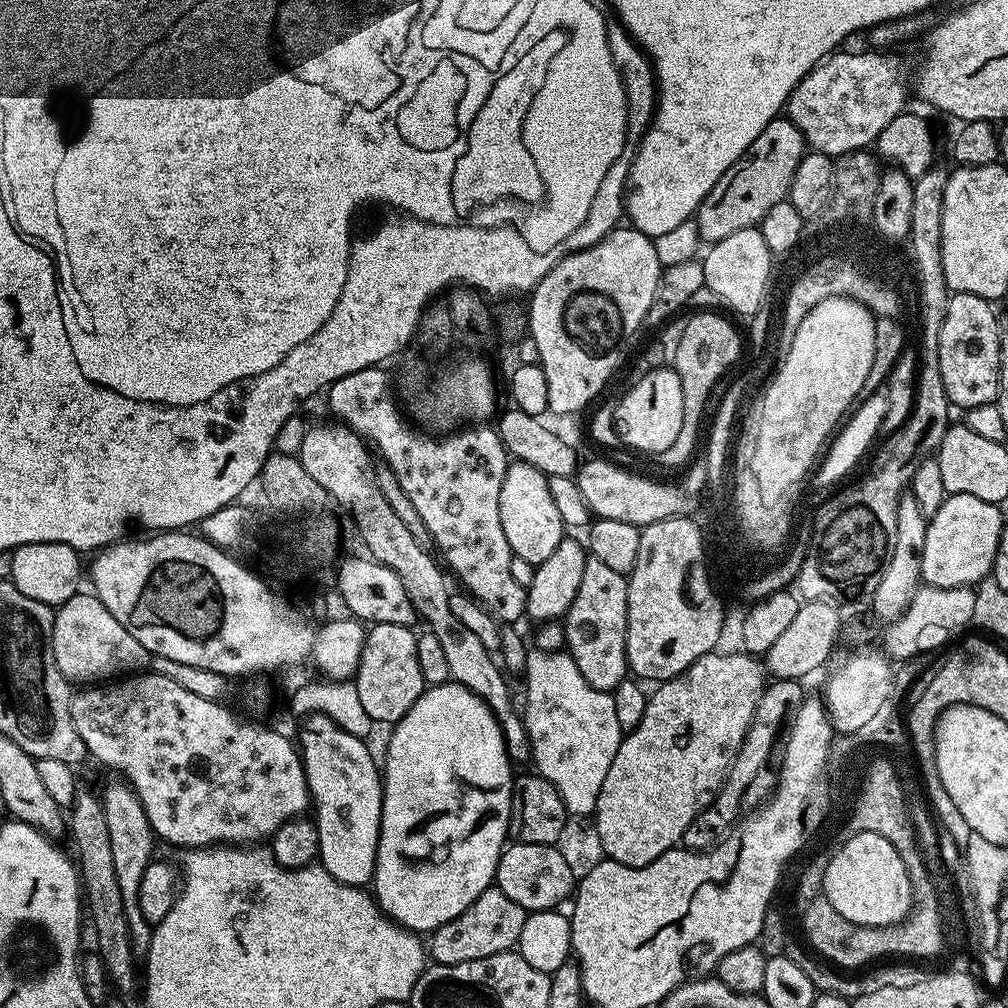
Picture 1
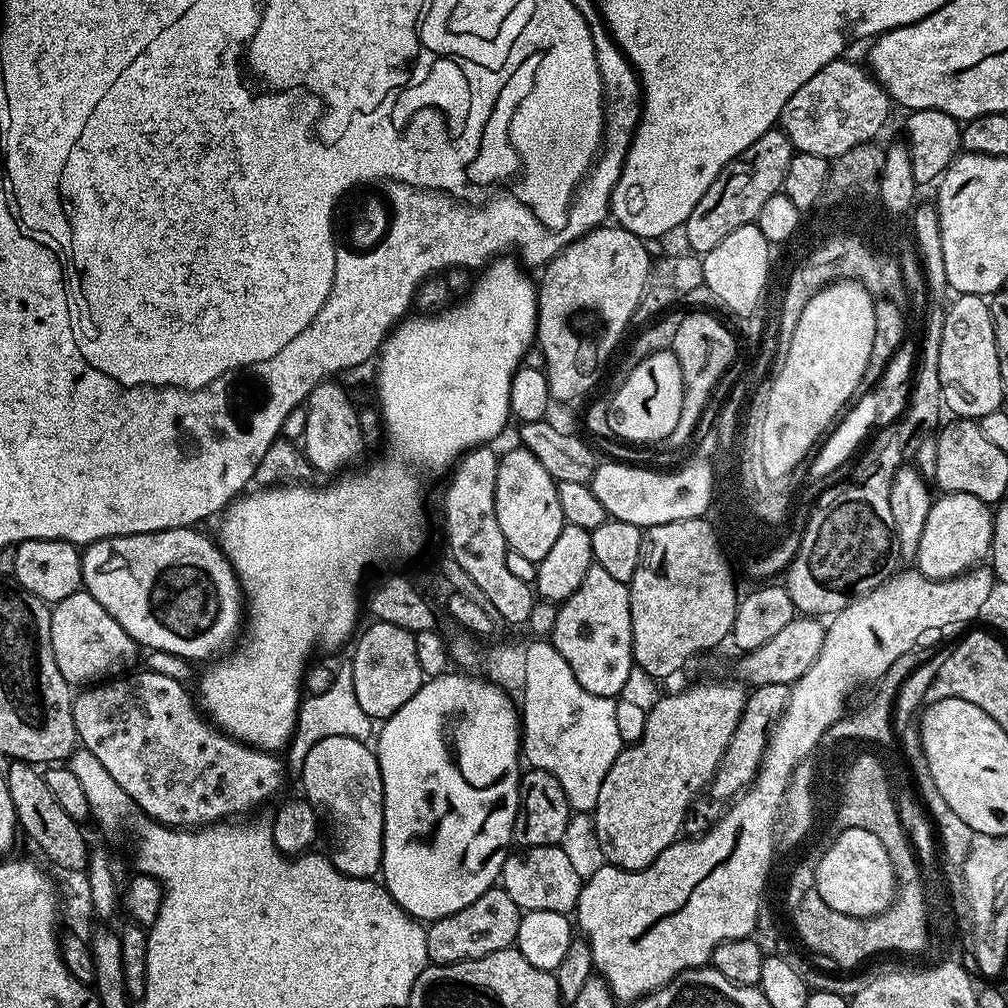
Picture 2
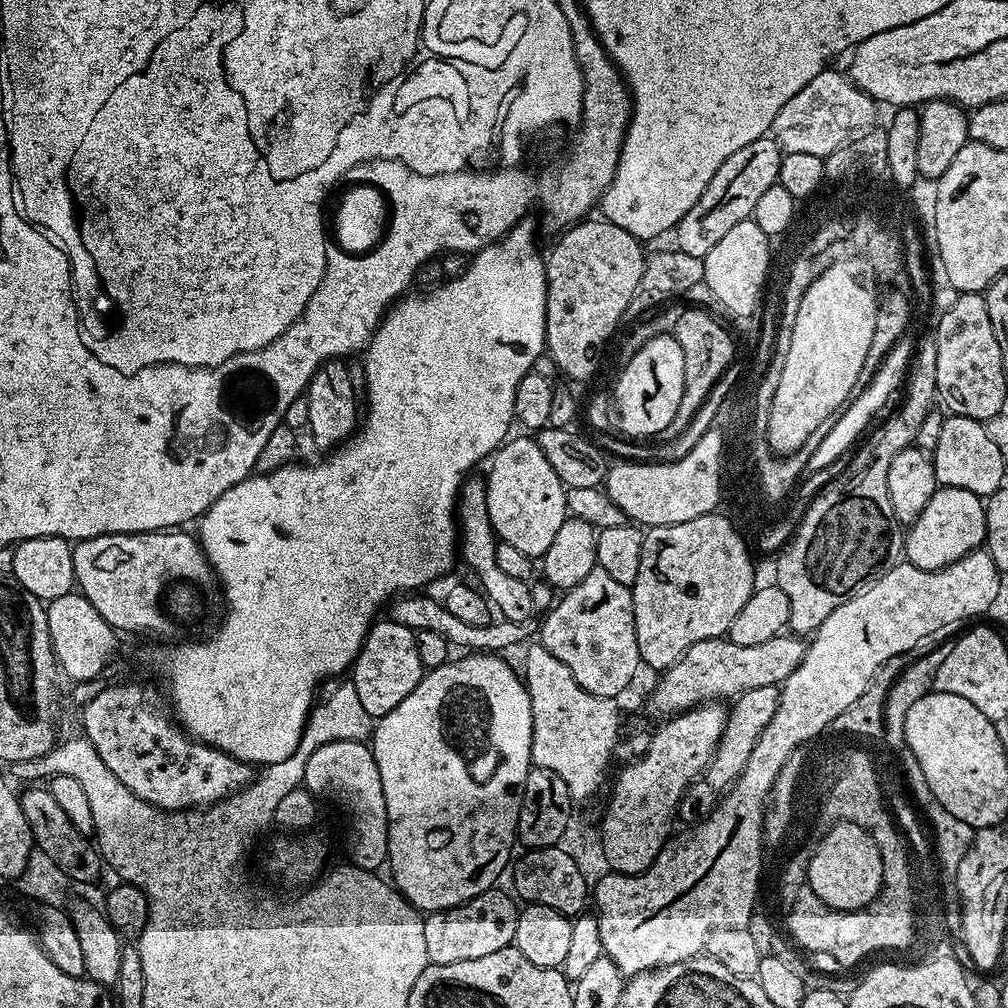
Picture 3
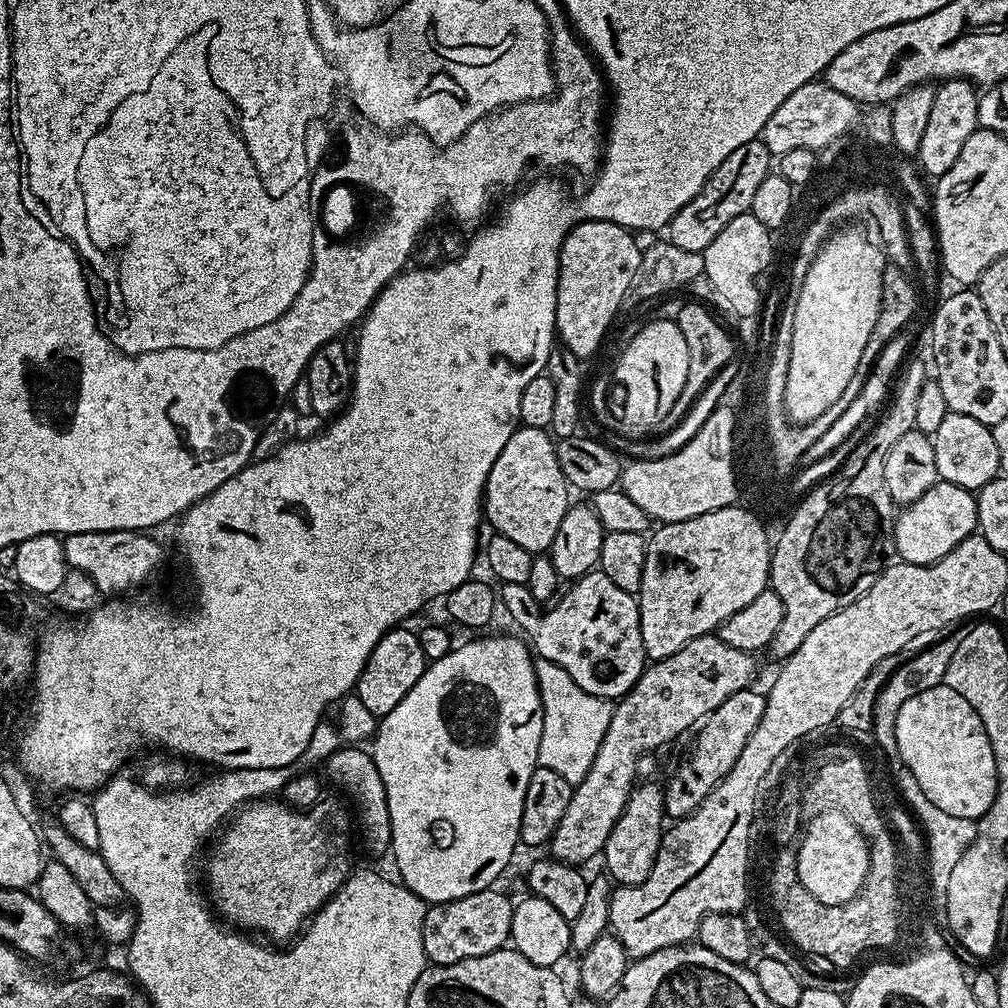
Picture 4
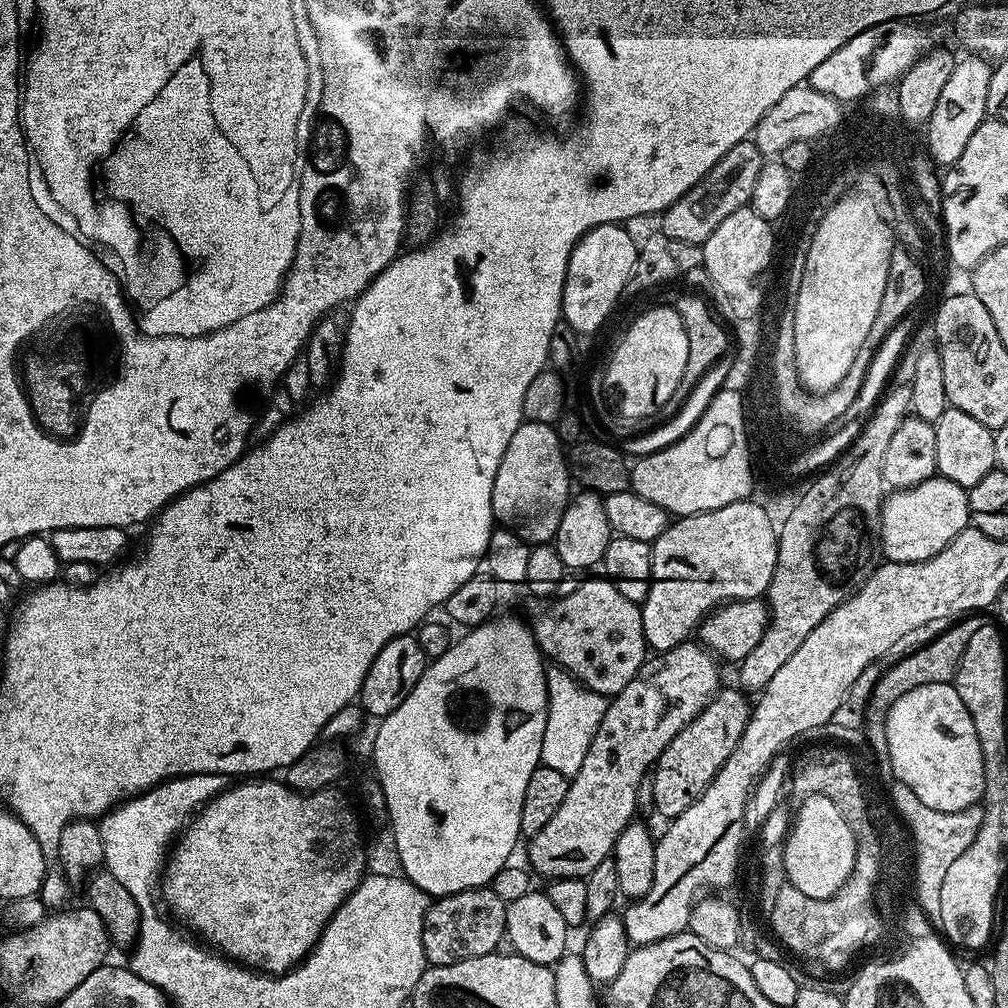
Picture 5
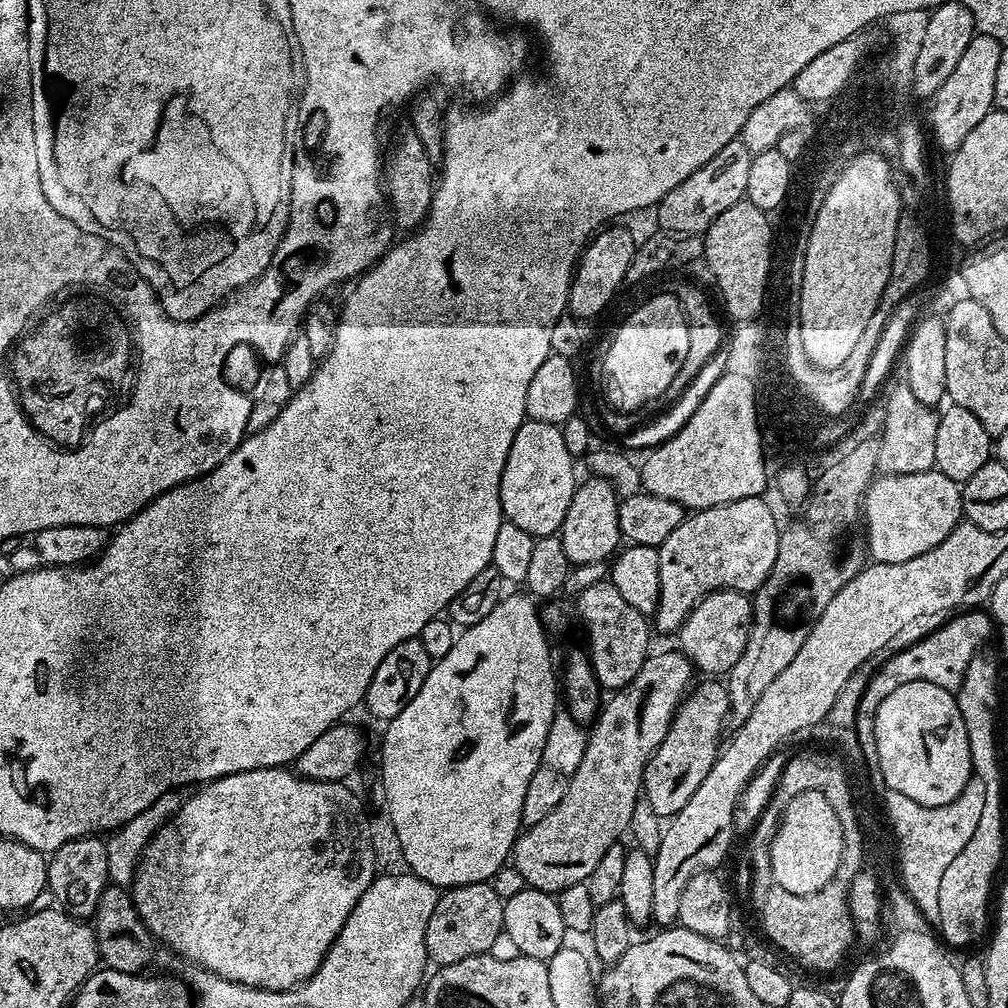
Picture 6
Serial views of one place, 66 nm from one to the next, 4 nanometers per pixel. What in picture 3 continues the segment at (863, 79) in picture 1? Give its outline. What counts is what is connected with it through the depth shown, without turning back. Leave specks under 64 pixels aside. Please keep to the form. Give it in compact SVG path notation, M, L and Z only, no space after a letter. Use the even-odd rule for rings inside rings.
M825 70L817 74L774 118L770 135L780 146L781 153L812 154L823 158L845 147L857 136L877 123L877 101L868 96L843 71Z

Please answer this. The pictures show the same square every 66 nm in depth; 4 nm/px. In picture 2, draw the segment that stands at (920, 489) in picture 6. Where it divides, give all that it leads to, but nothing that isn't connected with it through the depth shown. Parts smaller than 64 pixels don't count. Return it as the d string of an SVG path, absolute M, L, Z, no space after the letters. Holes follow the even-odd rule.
M946 492L937 495L930 514L926 514L926 526L918 542L915 567L926 578L935 580L949 580L961 576L969 568L977 567L990 550L992 513L993 509L974 498L974 494Z

